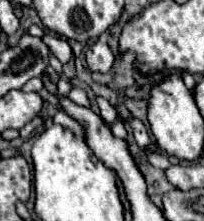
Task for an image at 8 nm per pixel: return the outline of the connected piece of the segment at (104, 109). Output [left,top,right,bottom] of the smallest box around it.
[97,97,117,123]

